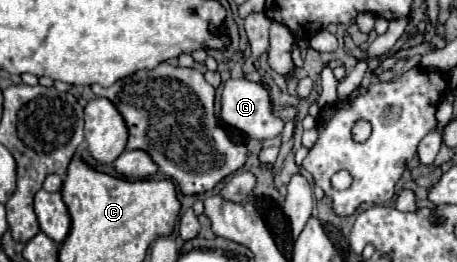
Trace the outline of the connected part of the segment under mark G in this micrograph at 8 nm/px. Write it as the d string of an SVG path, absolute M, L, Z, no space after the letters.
M230 78L228 82L224 82L224 90L222 90L222 110L220 116L226 124L246 132L250 138L258 138L258 140L266 140L266 138L274 138L282 132L284 122L270 110L270 98L266 90L258 90L258 82L250 82L246 78L234 80Z

